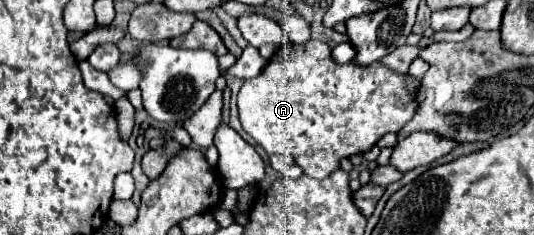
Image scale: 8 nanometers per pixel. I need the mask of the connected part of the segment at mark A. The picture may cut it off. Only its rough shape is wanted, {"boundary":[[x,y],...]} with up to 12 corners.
{"boundary":[[285,43],[239,91],[269,155],[323,179],[415,113],[417,77]]}

